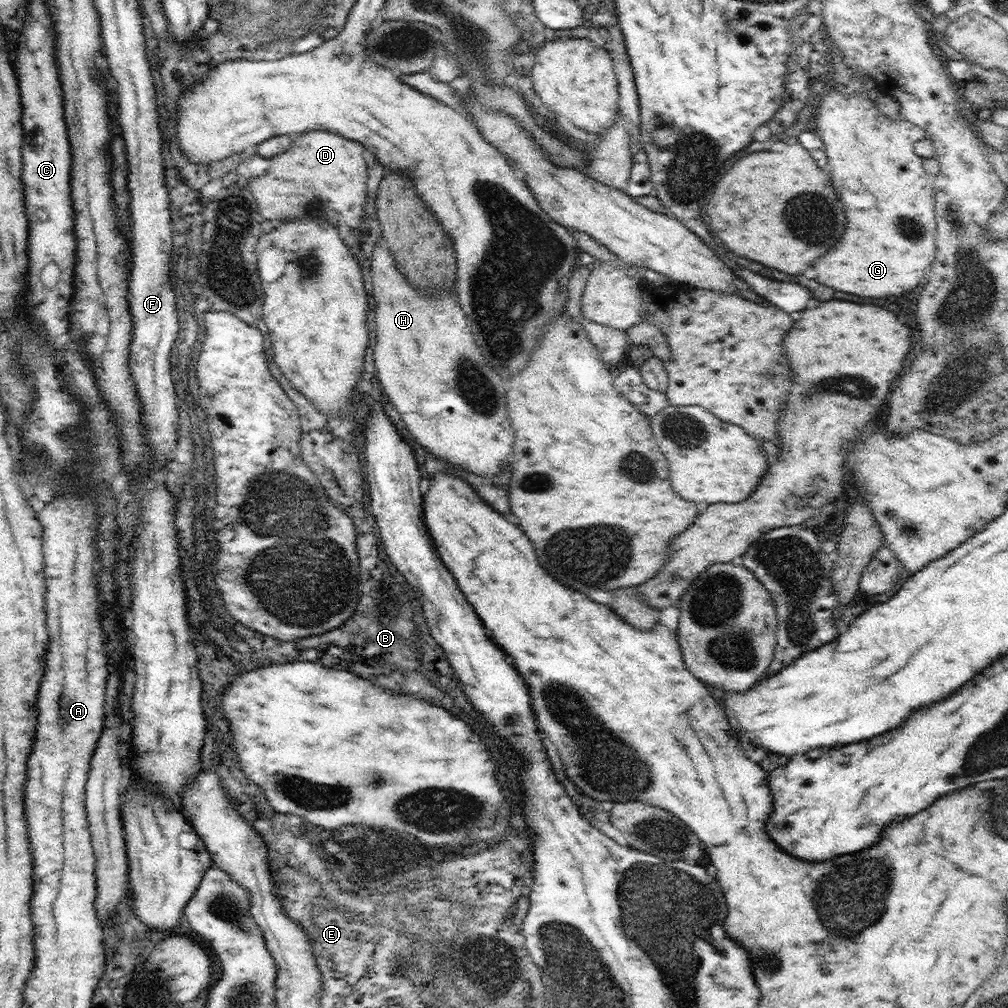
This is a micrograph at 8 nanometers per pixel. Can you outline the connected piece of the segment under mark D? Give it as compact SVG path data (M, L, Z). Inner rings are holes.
M309 130L295 136L294 140L288 150L272 157L270 168L264 175L249 182L262 218L322 218L334 224L344 220L351 230L355 229L364 216L366 204L368 166L364 160L364 148L358 142L330 131ZM306 204L320 204L320 208L306 208Z

